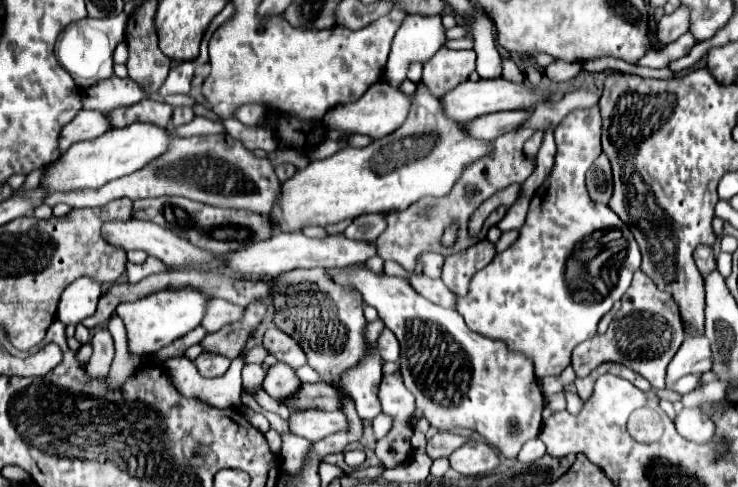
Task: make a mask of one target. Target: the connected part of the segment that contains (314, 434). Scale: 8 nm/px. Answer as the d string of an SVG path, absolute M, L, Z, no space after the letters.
M325 410L291 412L289 426L293 434L303 436L311 442L319 442L329 434L349 430L349 422L343 412L325 412Z

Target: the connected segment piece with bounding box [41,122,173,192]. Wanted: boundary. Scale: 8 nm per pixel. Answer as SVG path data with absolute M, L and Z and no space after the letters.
M135 122L125 128L111 128L107 134L91 140L73 144L61 158L45 168L45 176L41 186L49 192L67 192L67 190L83 190L83 188L101 188L103 184L129 176L141 168L145 168L151 160L163 156L169 150L173 134L167 128Z

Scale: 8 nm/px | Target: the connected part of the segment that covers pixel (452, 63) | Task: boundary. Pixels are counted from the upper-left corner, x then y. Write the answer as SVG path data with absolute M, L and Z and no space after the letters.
M441 48L433 60L423 66L423 86L435 96L443 98L455 86L465 82L475 70L473 50L449 50Z

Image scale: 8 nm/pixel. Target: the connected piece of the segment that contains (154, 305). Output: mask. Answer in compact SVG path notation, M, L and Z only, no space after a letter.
M171 286L171 288L155 290L153 294L139 298L135 302L119 304L117 314L123 318L125 328L127 328L129 350L133 354L143 356L143 354L149 354L149 352L155 352L155 350L167 346L173 340L195 330L205 316L209 300L211 300L209 294L203 294L193 286Z

